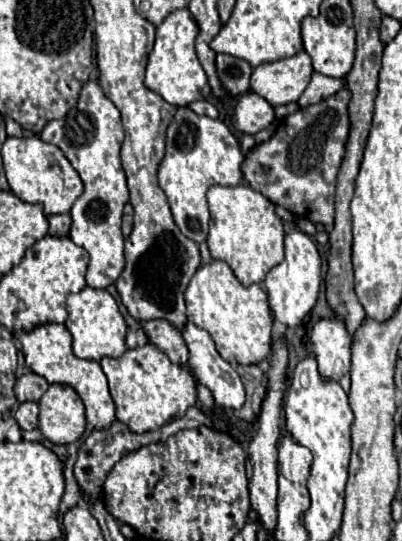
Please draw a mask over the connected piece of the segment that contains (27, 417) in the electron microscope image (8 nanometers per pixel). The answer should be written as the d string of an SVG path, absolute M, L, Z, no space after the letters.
M24 402L16 410L16 422L22 430L34 430L38 428L38 404L36 402Z

